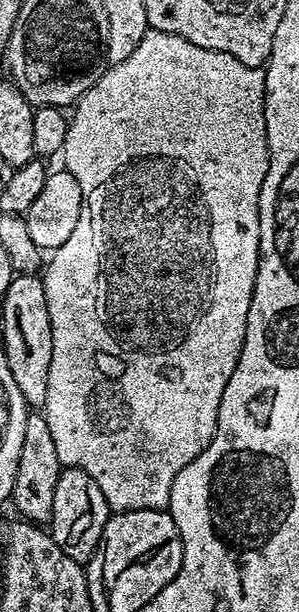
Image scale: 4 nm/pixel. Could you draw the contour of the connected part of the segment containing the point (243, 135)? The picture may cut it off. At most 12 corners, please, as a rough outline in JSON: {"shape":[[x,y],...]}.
{"shape":[[150,29],[77,100],[43,414],[110,512],[217,432],[265,72]]}

